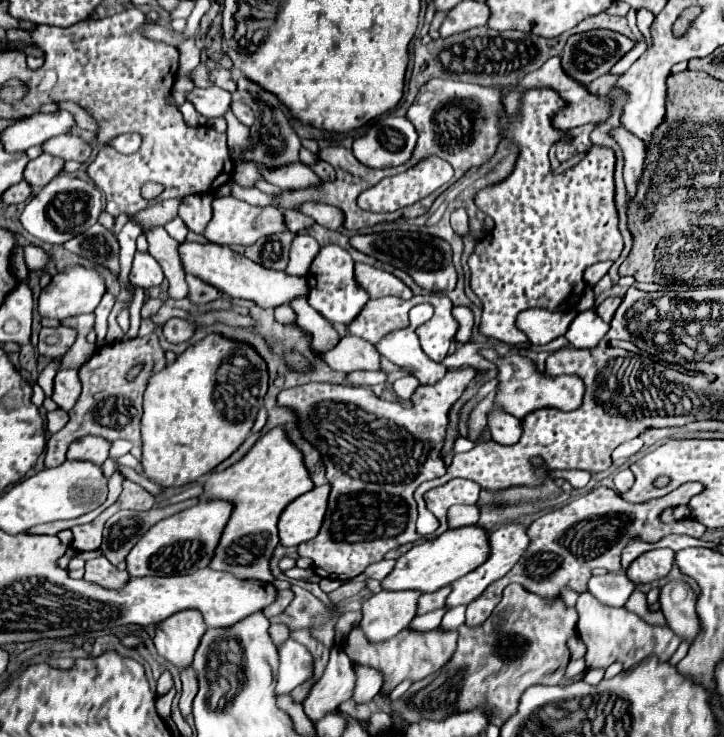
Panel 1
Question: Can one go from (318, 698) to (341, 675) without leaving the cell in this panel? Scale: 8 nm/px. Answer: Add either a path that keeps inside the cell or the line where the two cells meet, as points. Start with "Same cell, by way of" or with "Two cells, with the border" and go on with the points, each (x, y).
Same cell, by way of (330, 690)

